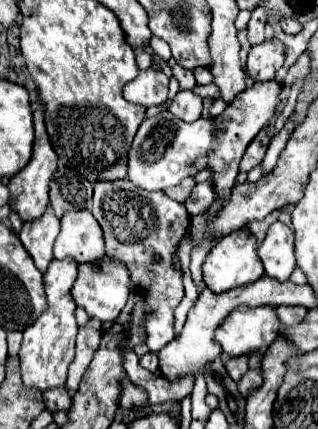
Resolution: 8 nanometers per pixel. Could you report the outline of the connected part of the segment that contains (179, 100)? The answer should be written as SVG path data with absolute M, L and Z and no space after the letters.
M180 90L172 98L170 112L176 118L182 118L186 122L194 122L198 116L202 116L202 98L194 90Z

